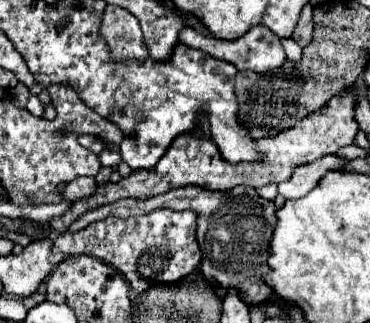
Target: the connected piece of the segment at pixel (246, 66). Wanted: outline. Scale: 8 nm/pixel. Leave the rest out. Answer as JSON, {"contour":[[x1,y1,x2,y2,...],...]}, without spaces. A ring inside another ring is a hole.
{"contour":[[185,26,185,30,181,32,181,42,185,42,187,46,205,50,207,54,211,54,213,58,225,60,235,64,239,70,253,70,253,72,269,72,275,70,277,66,281,66,281,62,285,62,285,52,281,46,281,40,267,28,267,26,255,26,251,28,245,36,241,36,239,40,233,42,225,42,225,40,217,40,193,26]]}

